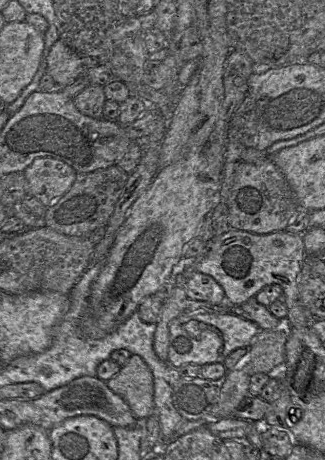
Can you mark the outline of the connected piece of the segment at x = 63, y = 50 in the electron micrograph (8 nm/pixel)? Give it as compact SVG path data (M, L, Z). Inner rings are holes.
M60 39L51 47L46 61L46 74L62 87L69 86L85 72L81 56Z

